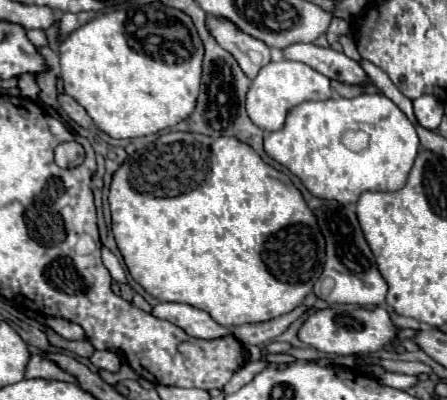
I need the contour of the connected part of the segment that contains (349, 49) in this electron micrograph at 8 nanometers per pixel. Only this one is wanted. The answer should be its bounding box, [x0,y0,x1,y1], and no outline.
[340,36,362,62]

